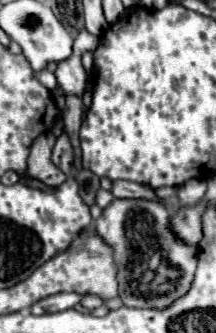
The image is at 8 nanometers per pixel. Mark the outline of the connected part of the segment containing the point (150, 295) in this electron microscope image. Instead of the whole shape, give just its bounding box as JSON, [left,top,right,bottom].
[96,198,198,308]

